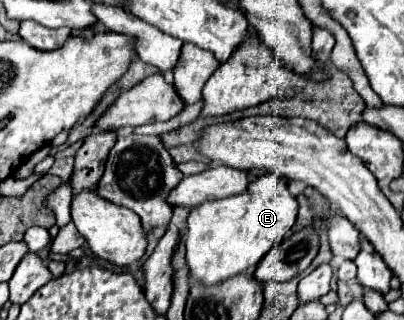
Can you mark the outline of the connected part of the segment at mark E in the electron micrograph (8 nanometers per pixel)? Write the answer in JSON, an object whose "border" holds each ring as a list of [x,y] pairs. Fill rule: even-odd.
{"border":[[[274,172],[262,174],[240,194],[210,200],[192,208],[188,214],[184,238],[190,278],[210,286],[250,270],[280,238],[290,232],[296,222],[296,214],[298,200],[288,192],[286,182]]]}

